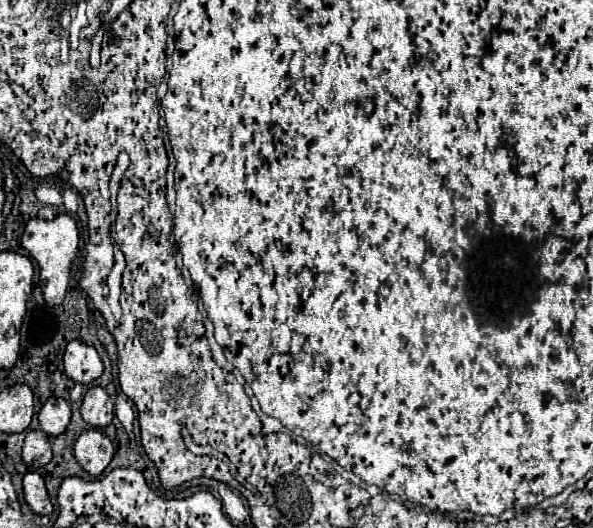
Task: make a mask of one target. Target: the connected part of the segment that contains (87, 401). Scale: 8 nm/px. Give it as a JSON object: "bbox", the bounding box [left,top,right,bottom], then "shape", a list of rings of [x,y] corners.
{"bbox":[81,385,113,427],"shape":[[[95,385],[83,395],[81,415],[93,427],[107,427],[113,421],[113,399],[105,389]]]}

